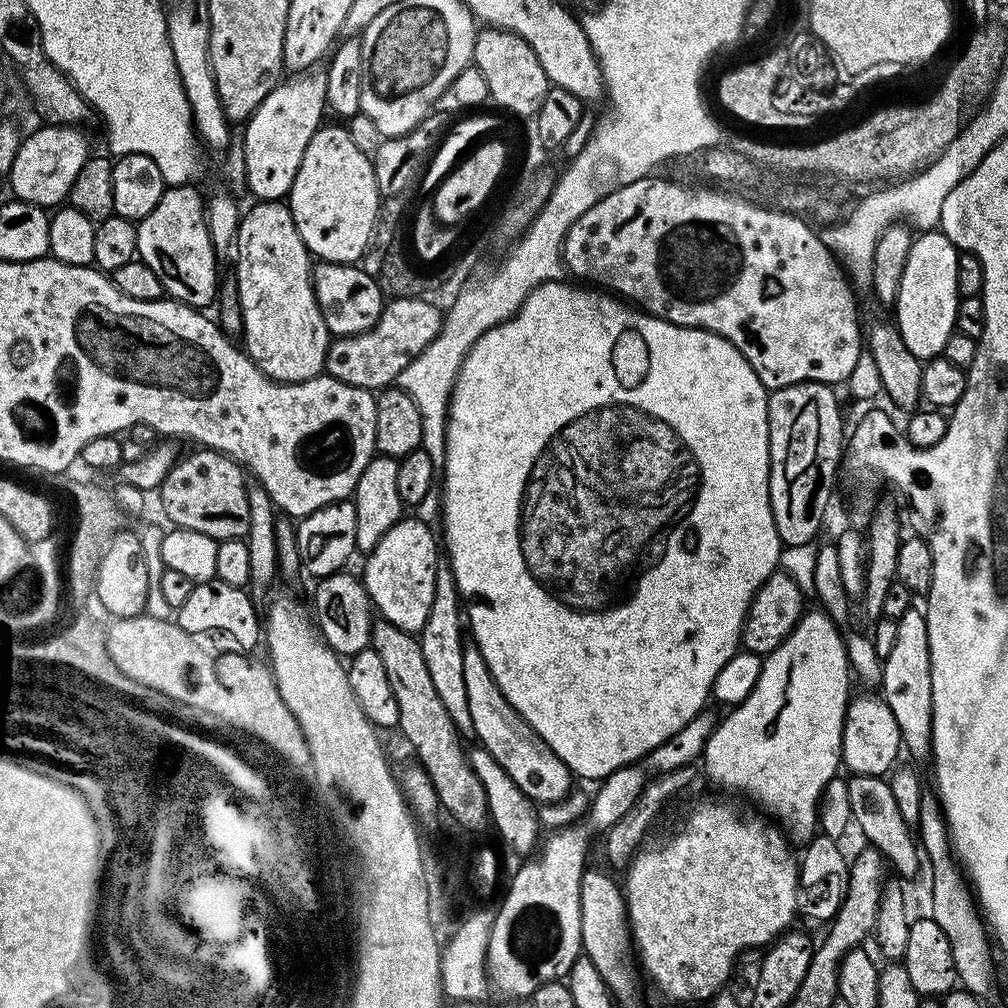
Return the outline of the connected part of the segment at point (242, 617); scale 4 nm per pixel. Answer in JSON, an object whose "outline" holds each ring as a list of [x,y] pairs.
{"outline":[[[207,580],[194,584],[186,602],[175,609],[174,623],[184,632],[201,634],[200,632],[225,632],[233,640],[235,647],[249,650],[262,640],[262,616],[258,606],[252,601],[251,595],[244,588],[230,586],[230,582]]]}

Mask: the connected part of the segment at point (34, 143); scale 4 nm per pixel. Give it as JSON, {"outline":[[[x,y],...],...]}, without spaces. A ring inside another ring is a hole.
{"outline":[[[40,126],[37,132],[32,132],[29,136],[27,133],[20,141],[18,158],[14,158],[14,166],[6,177],[6,183],[12,187],[11,195],[22,202],[37,204],[45,210],[63,205],[68,199],[70,186],[74,186],[74,178],[78,178],[78,170],[82,170],[90,155],[88,140],[80,131],[76,126]]]}

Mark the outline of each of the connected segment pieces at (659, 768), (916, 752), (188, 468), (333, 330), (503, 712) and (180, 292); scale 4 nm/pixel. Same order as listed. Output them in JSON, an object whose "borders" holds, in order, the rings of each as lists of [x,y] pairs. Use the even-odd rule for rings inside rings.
{"borders":[[[[708,710],[700,712],[682,730],[645,756],[640,763],[620,767],[614,774],[606,776],[599,783],[596,794],[593,793],[590,809],[584,818],[547,833],[541,848],[530,859],[521,863],[523,865],[515,872],[500,908],[495,909],[487,944],[486,971],[489,985],[494,992],[496,990],[508,998],[514,998],[513,1000],[524,1000],[530,998],[538,986],[544,985],[548,981],[567,977],[574,962],[583,951],[581,942],[581,876],[586,871],[587,865],[588,846],[586,842],[596,832],[605,833],[630,810],[645,786],[646,776],[693,764],[703,755],[704,746],[716,725],[716,718],[713,718],[710,712]]],[[[911,606],[900,619],[896,620],[896,630],[898,635],[894,638],[894,647],[882,660],[884,669],[880,684],[882,699],[898,722],[901,742],[906,752],[908,750],[916,760],[922,759],[923,756],[925,759],[932,751],[932,679],[930,678],[930,638],[928,637],[930,629],[927,615],[921,609],[919,612],[916,606]]],[[[192,450],[189,456],[181,455],[176,464],[166,474],[165,480],[158,489],[160,504],[171,523],[177,528],[198,530],[198,534],[206,534],[217,542],[222,540],[239,540],[248,535],[248,484],[244,476],[246,472],[233,457],[223,452],[211,450]]],[[[317,263],[312,270],[312,285],[322,318],[333,337],[353,336],[370,330],[374,322],[378,322],[386,303],[385,289],[379,279],[356,264]]],[[[475,642],[472,647],[464,648],[462,671],[466,674],[466,698],[470,698],[472,736],[480,739],[477,740],[479,747],[487,750],[490,758],[494,758],[494,762],[498,762],[498,766],[502,766],[502,770],[506,770],[506,774],[510,774],[514,786],[518,786],[518,790],[522,790],[522,794],[530,797],[537,806],[564,800],[574,788],[574,783],[572,783],[574,773],[568,769],[566,762],[562,762],[562,758],[558,758],[558,754],[554,754],[554,750],[550,750],[550,746],[546,746],[543,738],[520,717],[520,712],[514,710],[514,706],[510,706],[510,702],[502,694],[502,690],[498,690],[498,686],[494,682],[494,674],[490,674],[490,666],[486,666],[486,658],[482,658],[480,648]]],[[[177,184],[165,187],[158,206],[136,224],[136,254],[142,263],[154,270],[154,274],[158,274],[158,282],[162,282],[171,299],[192,308],[208,310],[218,296],[218,253],[210,238],[205,197],[200,197],[199,190],[192,187],[196,186]]]]}

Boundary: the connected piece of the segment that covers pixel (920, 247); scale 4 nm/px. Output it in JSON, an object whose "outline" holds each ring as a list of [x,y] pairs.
{"outline":[[[939,230],[921,231],[913,239],[906,258],[905,272],[902,274],[901,286],[894,303],[896,317],[894,323],[900,329],[902,342],[906,350],[921,362],[937,359],[943,353],[946,342],[951,338],[956,327],[956,308],[961,297],[958,290],[958,249]]]}

